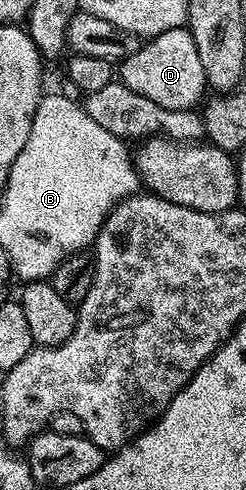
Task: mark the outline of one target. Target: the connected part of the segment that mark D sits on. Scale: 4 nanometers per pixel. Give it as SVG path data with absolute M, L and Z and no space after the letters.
M185 26L147 38L132 57L121 60L120 82L132 93L140 93L140 97L164 105L164 109L195 110L208 91L204 65L200 65L200 53L196 53L196 41Z

